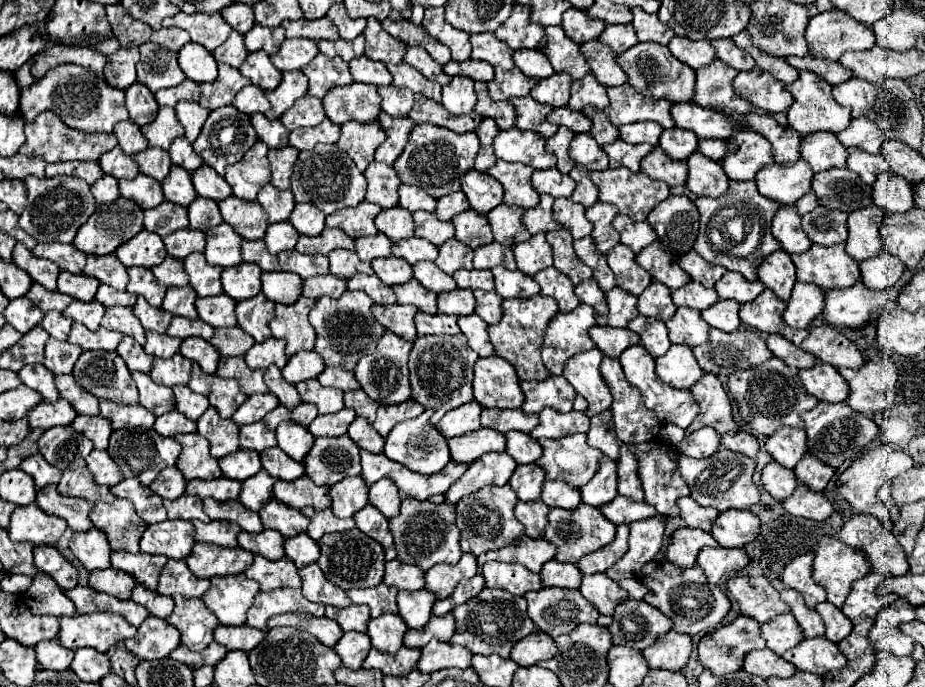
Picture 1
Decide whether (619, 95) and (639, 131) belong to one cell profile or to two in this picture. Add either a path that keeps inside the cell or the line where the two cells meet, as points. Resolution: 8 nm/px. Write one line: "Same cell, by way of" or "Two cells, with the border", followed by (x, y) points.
Two cells, with the border (619, 127), (624, 126), (624, 124), (631, 124), (634, 122), (643, 122), (649, 120), (658, 123), (660, 126), (662, 126), (662, 128), (665, 129)

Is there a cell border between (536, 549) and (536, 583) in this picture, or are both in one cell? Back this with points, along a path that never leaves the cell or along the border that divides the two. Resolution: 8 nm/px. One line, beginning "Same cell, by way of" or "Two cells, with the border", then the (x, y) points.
Two cells, with the border (480, 570), (488, 562), (496, 561), (519, 564), (528, 568), (530, 572), (540, 573)

